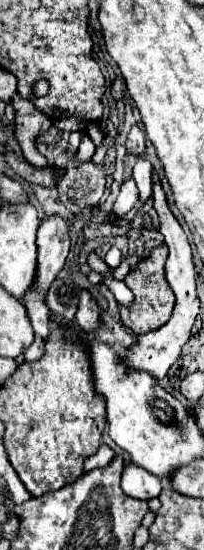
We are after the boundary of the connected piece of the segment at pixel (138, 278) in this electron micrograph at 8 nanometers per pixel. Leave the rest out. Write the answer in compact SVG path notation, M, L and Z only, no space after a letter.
M157 246L151 250L151 254L141 260L127 276L125 276L125 284L133 290L135 300L133 306L127 312L121 312L121 320L127 328L131 328L131 332L135 334L143 334L143 332L151 332L155 328L161 328L169 316L175 304L175 295L172 292L167 280L165 280L165 260L167 260L167 246Z

